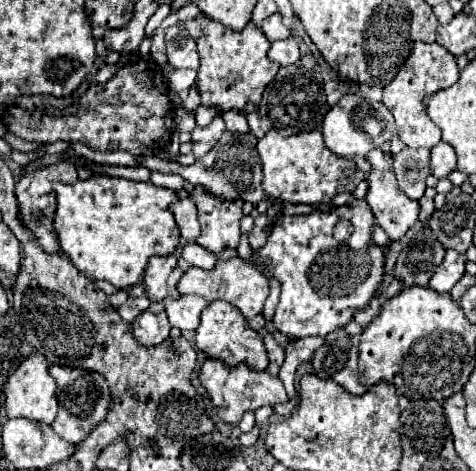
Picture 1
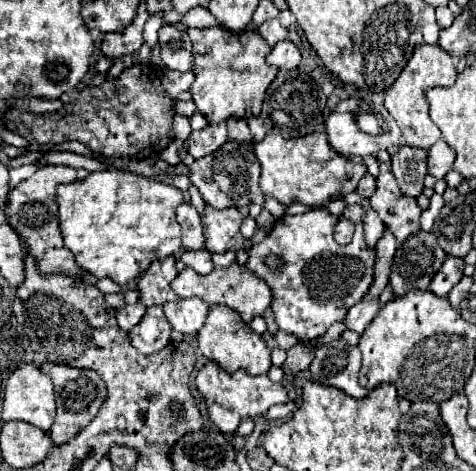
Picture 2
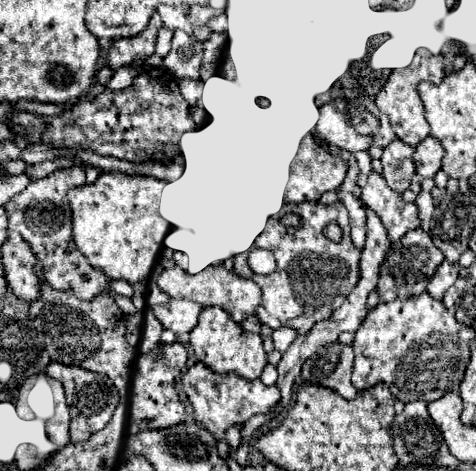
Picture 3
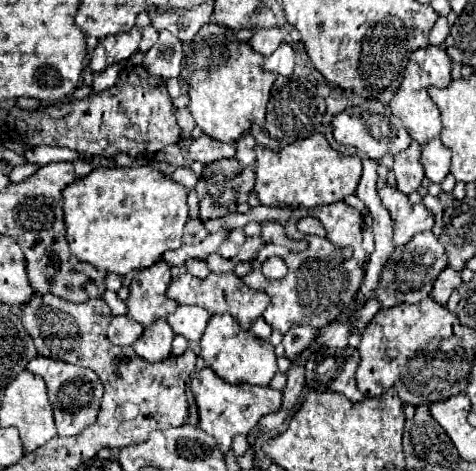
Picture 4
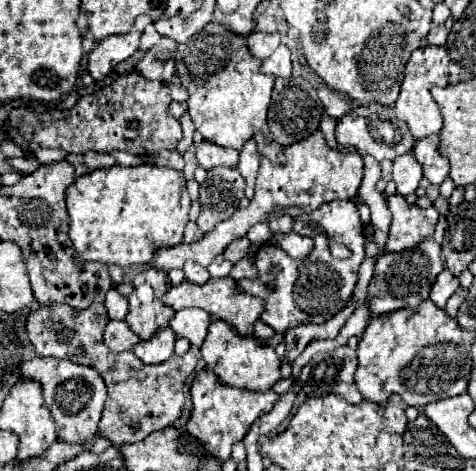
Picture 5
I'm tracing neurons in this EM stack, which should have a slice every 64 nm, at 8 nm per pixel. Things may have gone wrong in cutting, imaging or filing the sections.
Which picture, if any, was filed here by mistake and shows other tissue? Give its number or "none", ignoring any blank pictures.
none

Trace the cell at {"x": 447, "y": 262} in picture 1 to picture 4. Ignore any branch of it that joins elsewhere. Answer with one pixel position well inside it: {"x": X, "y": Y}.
{"x": 448, "y": 281}

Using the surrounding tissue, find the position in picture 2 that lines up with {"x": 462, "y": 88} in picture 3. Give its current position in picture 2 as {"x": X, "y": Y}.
{"x": 471, "y": 91}

